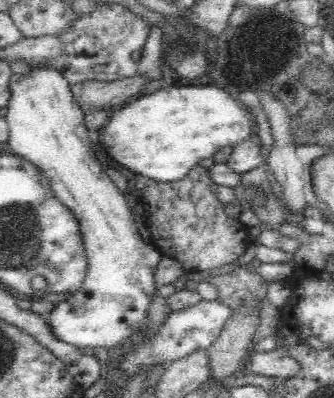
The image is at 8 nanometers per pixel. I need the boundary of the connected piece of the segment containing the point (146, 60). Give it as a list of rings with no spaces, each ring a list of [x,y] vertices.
[[[148,24],[148,36],[142,48],[140,48],[140,61],[138,62],[137,74],[139,78],[147,80],[142,84],[142,90],[138,90],[133,98],[141,97],[169,86],[170,79],[162,75],[160,71],[161,60],[161,33],[155,24]]]

